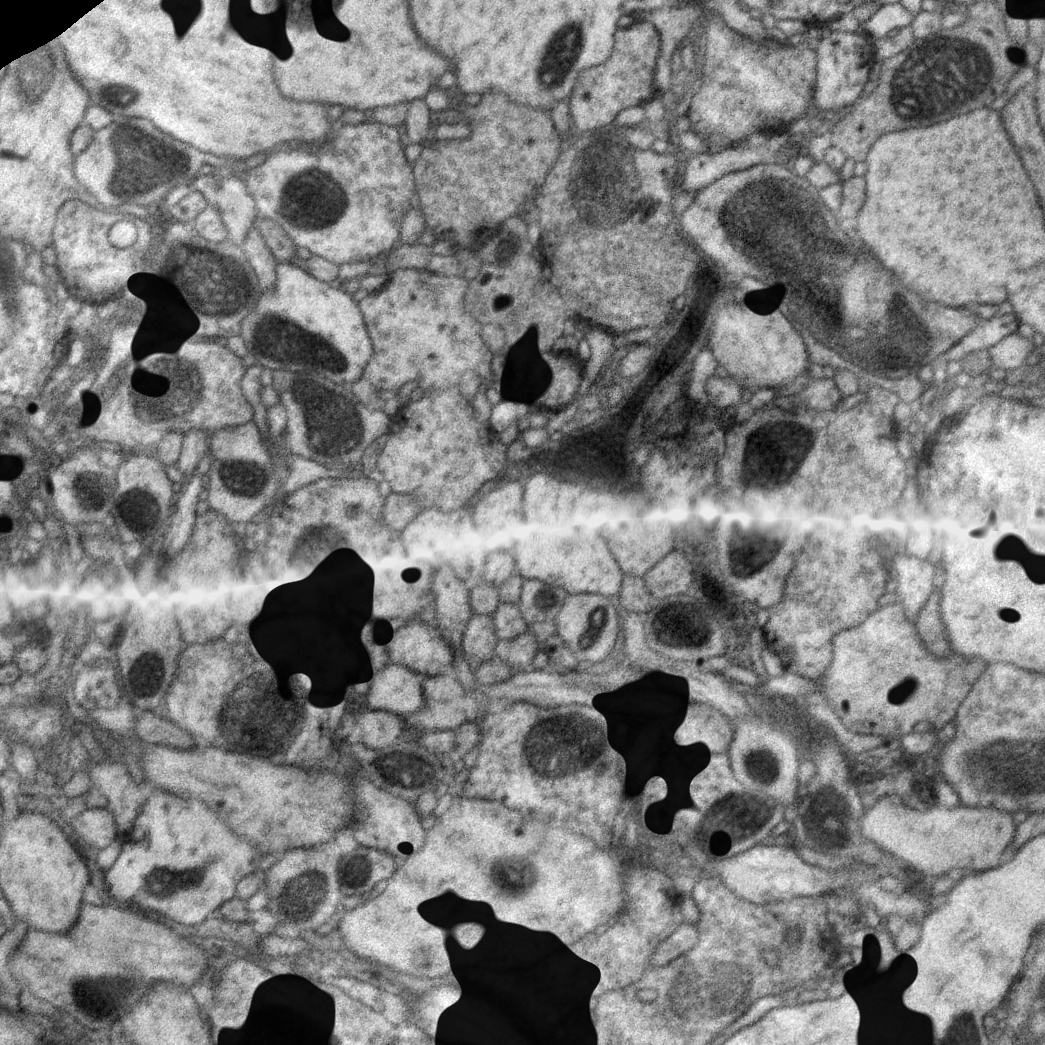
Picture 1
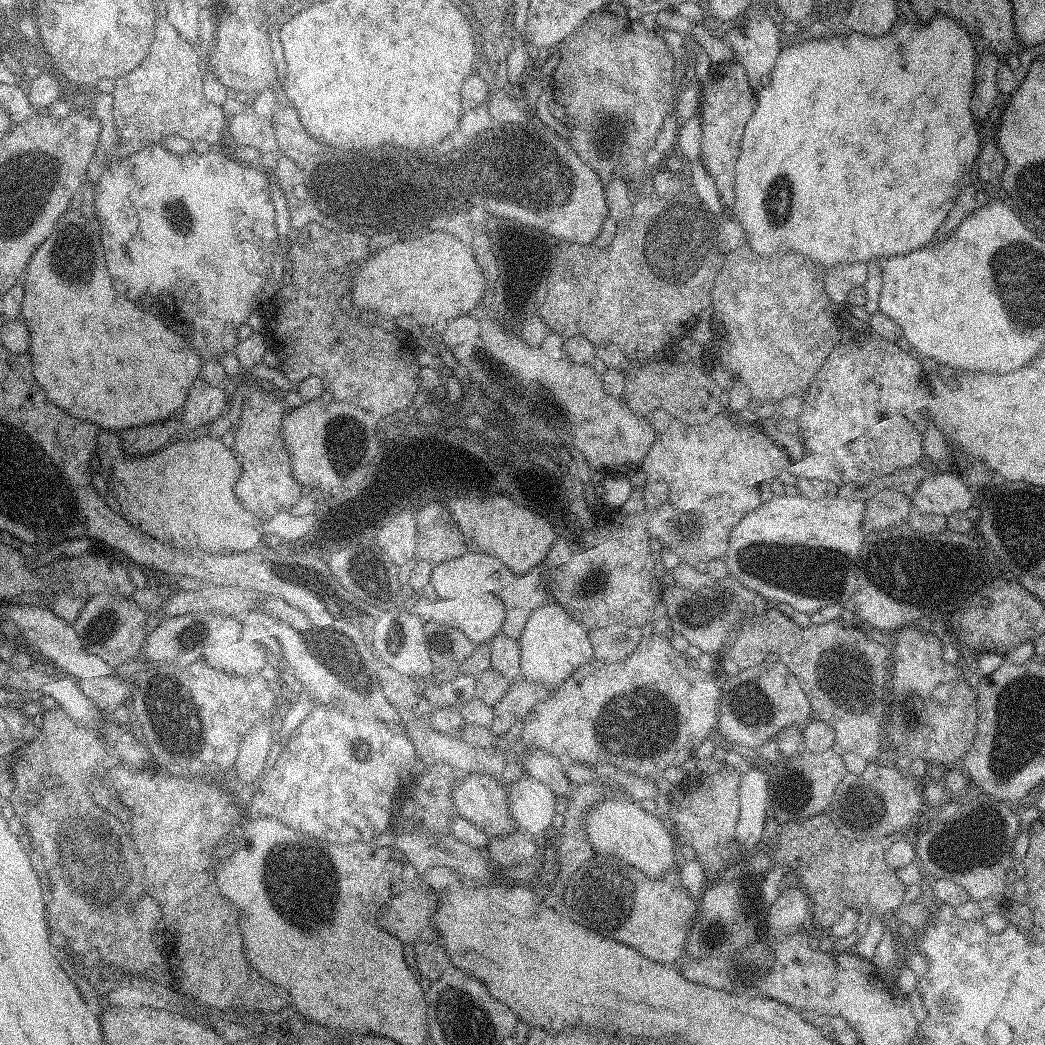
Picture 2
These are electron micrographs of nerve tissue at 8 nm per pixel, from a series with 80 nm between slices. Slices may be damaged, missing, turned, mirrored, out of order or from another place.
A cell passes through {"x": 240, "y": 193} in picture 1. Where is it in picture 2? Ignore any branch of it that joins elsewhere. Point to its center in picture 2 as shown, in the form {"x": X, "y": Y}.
{"x": 943, "y": 492}

